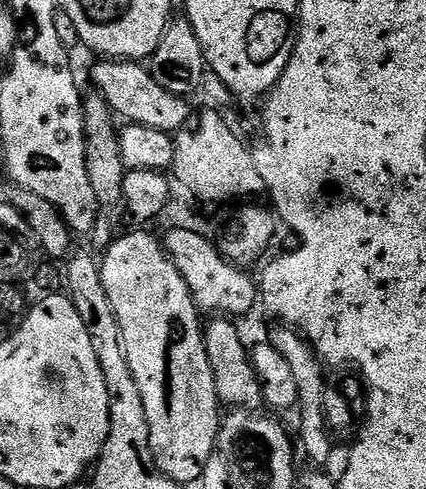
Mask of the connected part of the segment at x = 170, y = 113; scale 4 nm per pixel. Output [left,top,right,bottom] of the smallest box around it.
[92,60,190,134]

